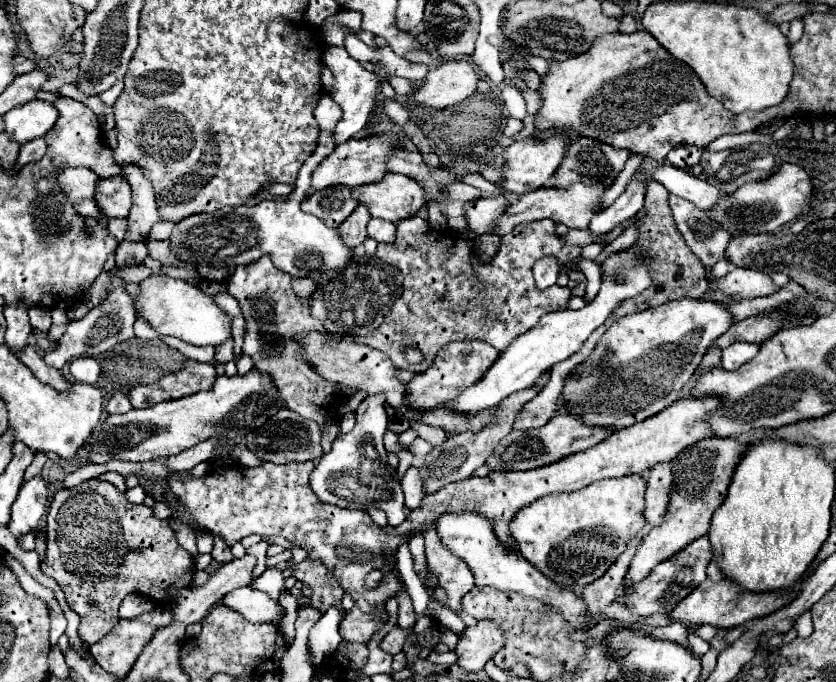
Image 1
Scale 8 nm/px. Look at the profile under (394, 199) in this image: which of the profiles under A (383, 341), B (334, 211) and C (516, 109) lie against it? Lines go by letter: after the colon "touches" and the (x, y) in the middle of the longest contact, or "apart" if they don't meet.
A: touches (406, 218)
B: touches (354, 197)
C: apart

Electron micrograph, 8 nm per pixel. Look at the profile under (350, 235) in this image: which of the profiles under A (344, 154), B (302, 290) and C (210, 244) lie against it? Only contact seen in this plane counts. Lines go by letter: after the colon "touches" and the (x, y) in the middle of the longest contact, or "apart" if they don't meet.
A: apart
B: apart
C: touches (344, 241)

